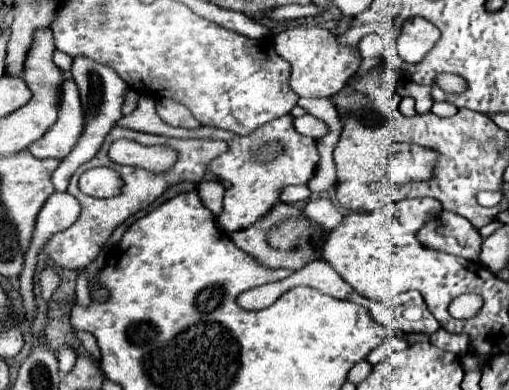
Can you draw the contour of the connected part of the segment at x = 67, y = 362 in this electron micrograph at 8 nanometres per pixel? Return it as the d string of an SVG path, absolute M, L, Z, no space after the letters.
M61 346L57 360L59 360L59 370L61 370L63 374L67 374L67 372L71 372L77 356L75 356L75 352L73 352L69 346Z

